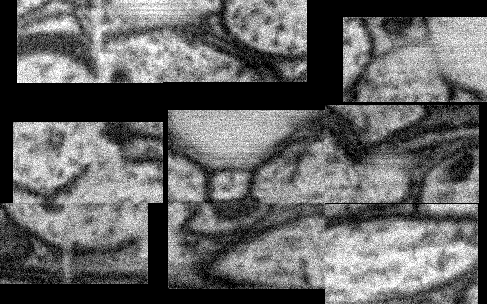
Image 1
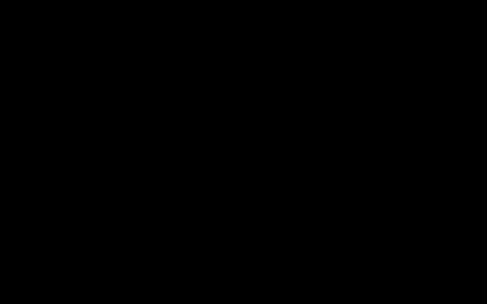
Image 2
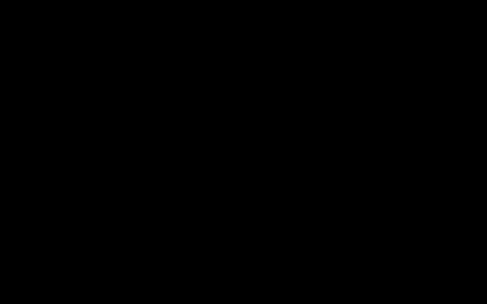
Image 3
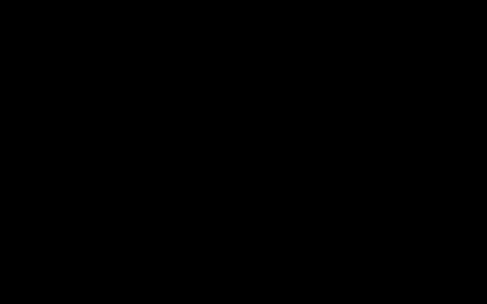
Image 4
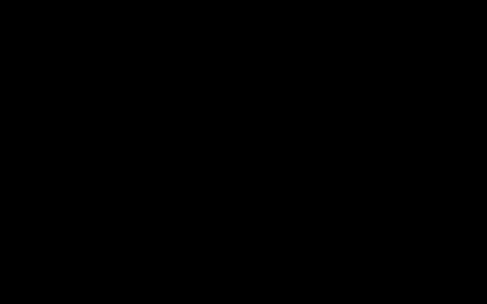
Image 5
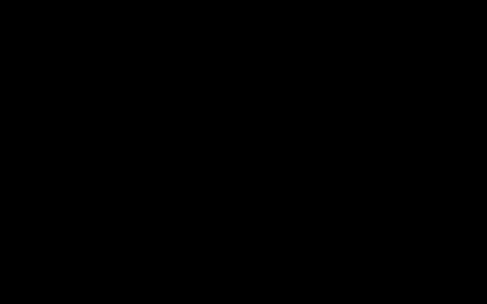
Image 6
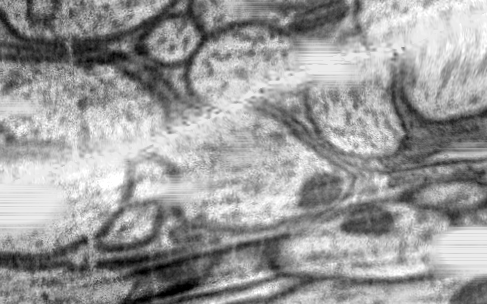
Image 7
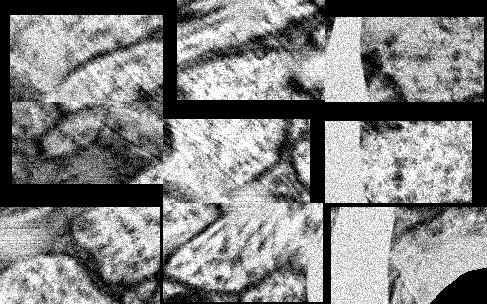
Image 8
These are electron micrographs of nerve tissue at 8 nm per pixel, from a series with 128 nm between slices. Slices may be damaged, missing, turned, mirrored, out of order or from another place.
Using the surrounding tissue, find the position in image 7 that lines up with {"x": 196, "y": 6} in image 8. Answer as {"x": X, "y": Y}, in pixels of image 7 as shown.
{"x": 227, "y": 290}

